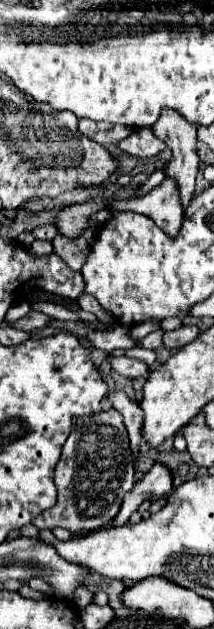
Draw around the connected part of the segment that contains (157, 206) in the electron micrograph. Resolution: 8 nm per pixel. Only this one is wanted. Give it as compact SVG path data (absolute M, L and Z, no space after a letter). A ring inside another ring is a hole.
M167 176L151 192L133 200L113 202L109 204L109 208L119 208L119 210L125 208L125 210L133 210L137 214L149 216L161 230L167 230L169 236L175 236L183 222L183 204L181 204L179 186L171 176Z

